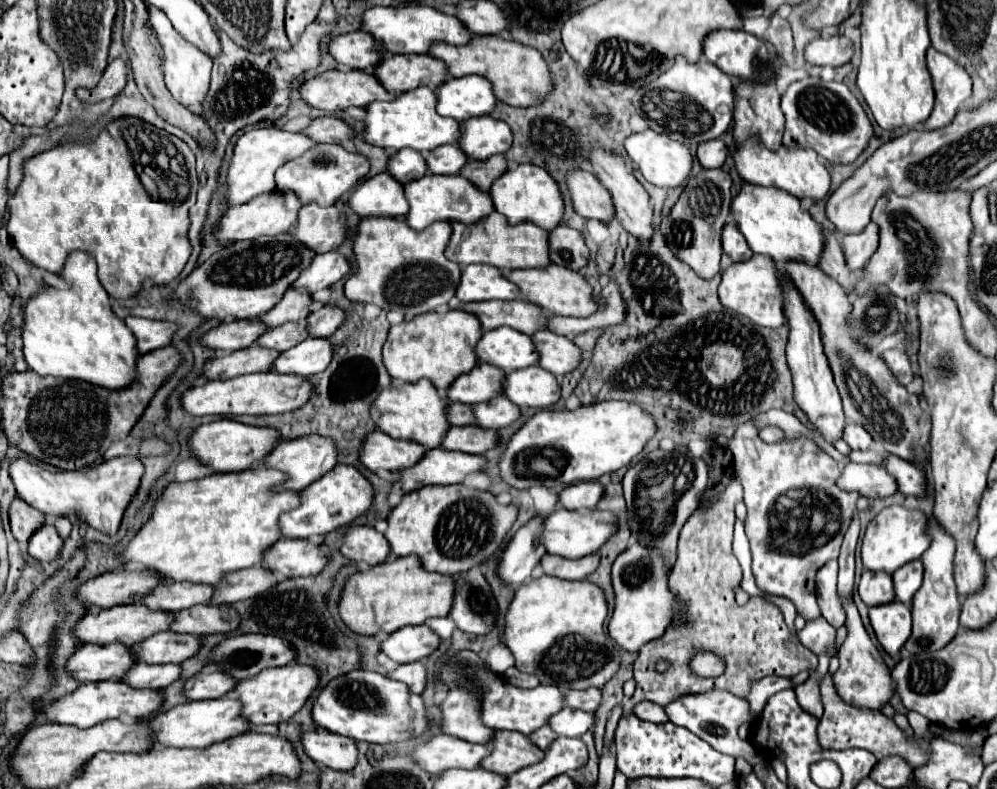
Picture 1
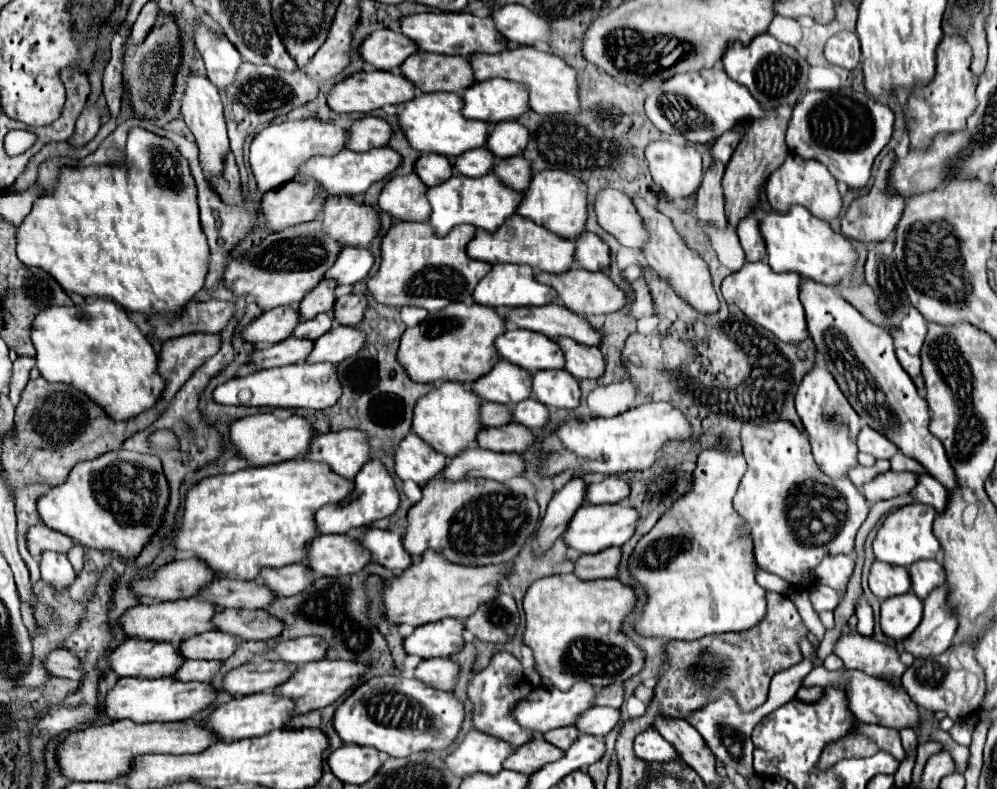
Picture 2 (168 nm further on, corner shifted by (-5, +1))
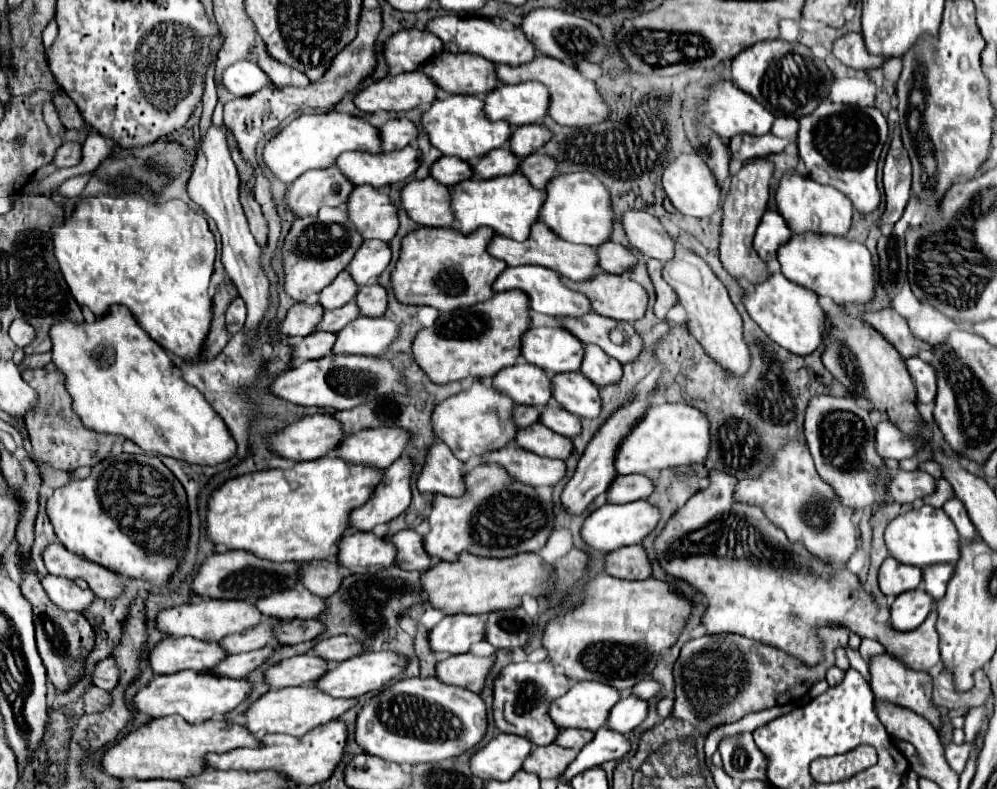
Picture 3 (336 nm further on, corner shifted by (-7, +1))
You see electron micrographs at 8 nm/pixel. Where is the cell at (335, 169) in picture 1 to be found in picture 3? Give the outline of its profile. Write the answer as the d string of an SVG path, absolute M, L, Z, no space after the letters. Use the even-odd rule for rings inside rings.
M405 146L393 152L343 152L335 164L339 172L353 184L369 184L373 188L385 188L393 182L405 180L419 166L419 150Z

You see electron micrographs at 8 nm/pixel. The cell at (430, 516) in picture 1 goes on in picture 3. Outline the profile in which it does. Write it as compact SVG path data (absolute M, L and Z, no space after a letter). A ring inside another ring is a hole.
M497 464L475 466L473 470L465 472L463 482L465 482L463 496L445 498L437 494L433 498L433 508L427 518L429 534L425 534L423 538L423 546L429 552L429 556L439 558L439 560L457 560L461 552L471 552L483 558L507 558L519 552L537 552L545 546L553 530L553 504L539 500L533 486L511 480L511 476L507 476L507 472Z

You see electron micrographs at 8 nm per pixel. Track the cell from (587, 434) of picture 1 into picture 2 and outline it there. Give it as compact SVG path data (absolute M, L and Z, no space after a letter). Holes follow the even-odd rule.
M655 402L635 406L613 418L593 418L587 424L581 420L569 420L553 436L545 438L541 450L537 452L541 458L541 474L545 476L565 470L573 470L575 474L625 474L651 468L667 442L689 438L689 420L673 404Z

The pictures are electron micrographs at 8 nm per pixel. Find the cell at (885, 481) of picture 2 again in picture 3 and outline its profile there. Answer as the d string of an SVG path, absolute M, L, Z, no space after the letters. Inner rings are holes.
M921 470L897 472L889 484L889 496L895 502L911 504L915 500L921 500L929 492L933 492L933 488L935 488L935 480L927 472L921 472Z

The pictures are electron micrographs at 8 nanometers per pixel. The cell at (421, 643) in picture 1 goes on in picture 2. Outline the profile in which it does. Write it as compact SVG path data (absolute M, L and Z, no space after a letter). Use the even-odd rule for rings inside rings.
M443 618L433 624L419 626L405 638L407 654L421 658L447 658L463 650L463 622L459 618Z

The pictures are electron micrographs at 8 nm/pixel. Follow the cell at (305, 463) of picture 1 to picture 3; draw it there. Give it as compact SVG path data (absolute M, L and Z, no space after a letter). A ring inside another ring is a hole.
M367 428L345 436L337 446L337 456L349 466L385 470L401 456L405 440L405 432L397 432L397 428Z

